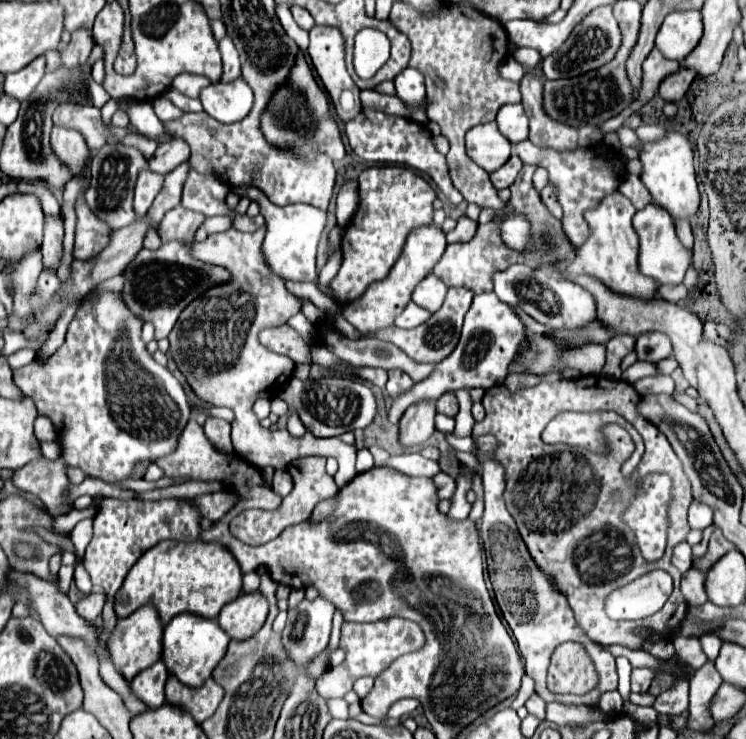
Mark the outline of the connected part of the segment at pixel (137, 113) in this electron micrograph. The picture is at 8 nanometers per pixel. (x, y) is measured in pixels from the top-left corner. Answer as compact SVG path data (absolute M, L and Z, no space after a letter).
M130 101L126 107L126 113L130 117L130 123L144 135L158 137L158 135L166 133L166 129L162 127L160 119L156 117L156 113L148 101Z

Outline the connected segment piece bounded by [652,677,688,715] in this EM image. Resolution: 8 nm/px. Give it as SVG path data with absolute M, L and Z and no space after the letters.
M682 677L682 681L676 683L674 689L660 693L654 701L654 709L658 713L670 713L670 715L678 715L682 711L686 711L686 701L688 701L688 681Z

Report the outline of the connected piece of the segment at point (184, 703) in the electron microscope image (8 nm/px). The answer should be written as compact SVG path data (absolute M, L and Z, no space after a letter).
M174 675L166 683L166 701L174 707L180 707L180 711L190 711L190 715L198 723L212 717L222 697L224 697L224 689L214 679L208 679L198 689L182 685Z

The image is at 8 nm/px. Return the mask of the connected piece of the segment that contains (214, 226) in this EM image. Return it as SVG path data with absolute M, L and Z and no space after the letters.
M228 216L207 217L198 229L194 241L204 241L209 234L221 232L232 227L232 218Z

